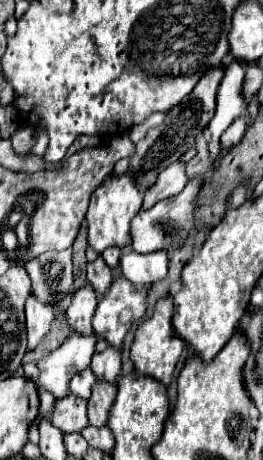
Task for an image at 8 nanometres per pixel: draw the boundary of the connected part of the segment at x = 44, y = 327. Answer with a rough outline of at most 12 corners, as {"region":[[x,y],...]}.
{"region":[[33,293],[25,303],[29,349],[47,335],[55,309]]}

